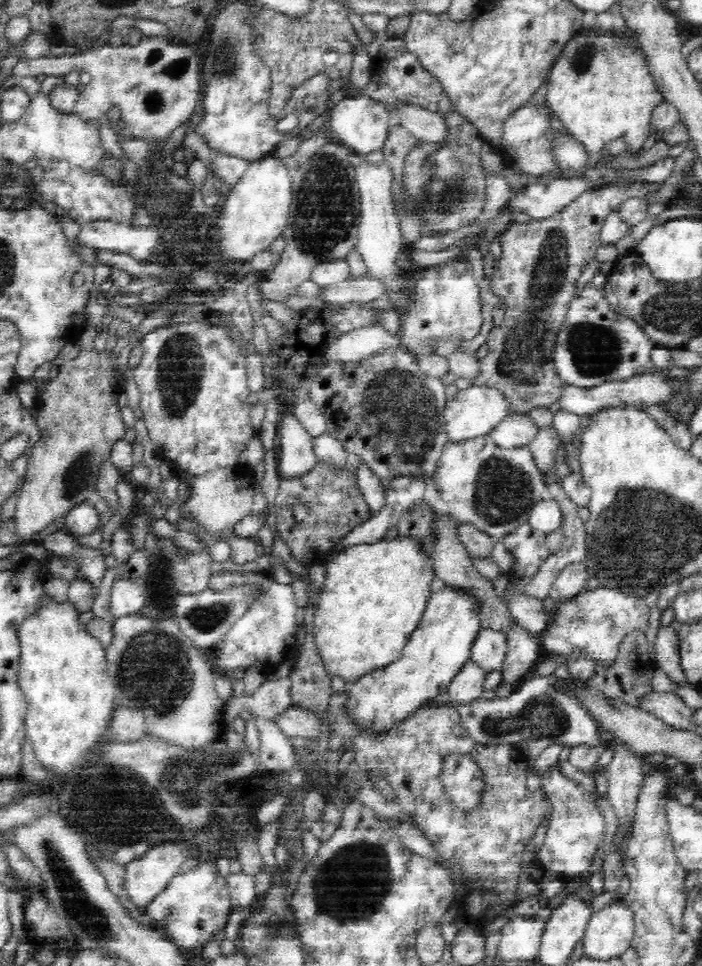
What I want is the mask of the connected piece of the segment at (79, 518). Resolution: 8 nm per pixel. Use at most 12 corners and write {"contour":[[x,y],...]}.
{"contour":[[87,500],[63,515],[74,536],[94,534],[100,526],[100,506]]}

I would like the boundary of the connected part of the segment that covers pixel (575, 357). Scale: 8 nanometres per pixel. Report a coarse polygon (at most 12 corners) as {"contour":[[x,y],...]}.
{"contour":[[582,284],[557,335],[564,384],[656,372],[657,342]]}

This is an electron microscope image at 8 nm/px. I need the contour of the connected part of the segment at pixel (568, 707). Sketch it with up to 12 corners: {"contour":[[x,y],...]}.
{"contour":[[523,677],[506,697],[455,707],[478,742],[521,741],[533,762],[553,742],[590,742],[596,720],[556,677]]}

